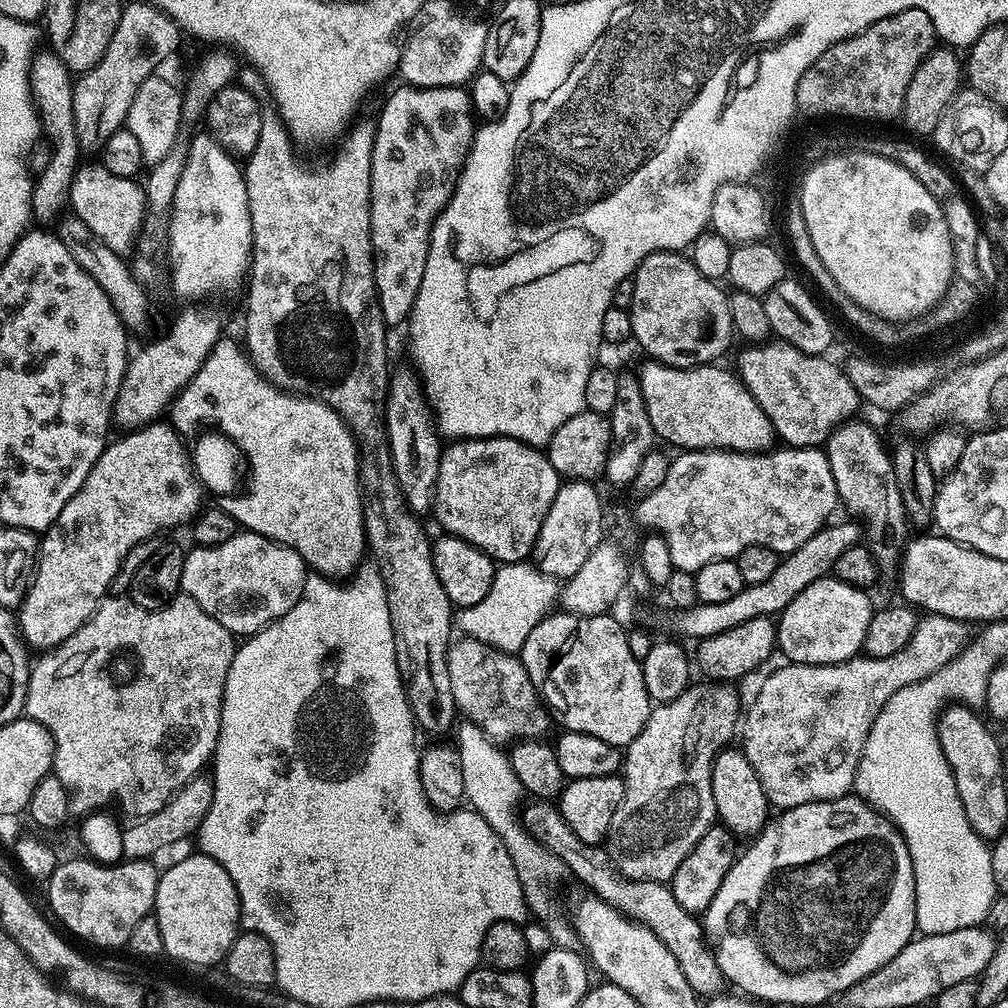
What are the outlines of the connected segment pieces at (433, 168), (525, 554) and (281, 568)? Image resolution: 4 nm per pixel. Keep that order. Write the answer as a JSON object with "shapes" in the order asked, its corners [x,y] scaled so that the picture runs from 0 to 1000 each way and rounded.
{"shapes":[[[[396,85],[385,95],[377,116],[371,119],[373,136],[371,137],[371,149],[369,150],[369,164],[367,165],[367,228],[369,229],[369,259],[371,260],[371,276],[373,288],[377,296],[377,307],[381,313],[382,322],[400,322],[409,312],[409,305],[415,296],[415,284],[419,284],[419,272],[423,269],[423,252],[429,235],[429,223],[446,200],[450,192],[452,183],[456,179],[456,171],[460,168],[460,162],[464,159],[464,151],[468,148],[468,136],[474,126],[468,110],[468,96],[463,86],[454,87],[411,87],[408,85]]],[[[475,433],[473,437],[453,437],[445,439],[437,449],[437,461],[435,462],[435,474],[433,475],[433,491],[431,493],[431,509],[433,516],[438,520],[439,527],[446,532],[453,532],[462,538],[466,538],[474,546],[478,546],[489,557],[496,560],[515,560],[523,557],[528,551],[528,544],[532,541],[534,526],[538,526],[538,518],[550,498],[550,490],[554,490],[558,474],[550,466],[550,462],[544,456],[543,451],[535,444],[527,444],[525,440],[514,438],[510,435],[501,433]]],[[[238,526],[233,532],[224,534],[224,538],[216,542],[203,544],[194,542],[191,545],[191,548],[189,545],[184,551],[181,562],[179,582],[182,590],[192,593],[192,597],[196,597],[196,601],[200,601],[204,609],[220,617],[220,621],[224,621],[226,627],[238,633],[245,633],[252,627],[260,626],[265,619],[270,619],[276,613],[280,613],[284,605],[289,605],[292,597],[300,593],[302,578],[308,570],[306,561],[296,549],[270,536],[265,536],[263,532],[257,532],[255,528]]]]}

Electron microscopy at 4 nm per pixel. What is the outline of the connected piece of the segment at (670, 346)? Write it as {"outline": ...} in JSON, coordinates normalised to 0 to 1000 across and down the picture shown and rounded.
{"outline":[[[650,250],[632,264],[627,274],[629,282],[627,314],[627,333],[644,349],[648,358],[664,361],[670,365],[690,365],[694,361],[713,358],[713,353],[728,337],[724,304],[720,290],[714,287],[711,279],[692,272],[686,257],[675,250]]]}

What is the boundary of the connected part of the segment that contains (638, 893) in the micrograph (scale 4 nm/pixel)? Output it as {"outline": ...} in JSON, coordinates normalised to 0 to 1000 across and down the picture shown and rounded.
{"outline":[[[528,796],[518,806],[518,816],[521,822],[536,837],[546,842],[556,852],[564,866],[567,865],[583,880],[582,884],[599,893],[607,901],[612,901],[617,908],[632,917],[641,919],[669,946],[674,960],[685,974],[685,978],[695,990],[705,990],[719,983],[720,973],[710,956],[710,948],[698,927],[698,918],[688,906],[677,903],[673,899],[673,891],[669,891],[666,880],[662,876],[654,877],[644,873],[626,873],[621,871],[607,857],[602,840],[577,835],[573,827],[562,819],[555,801],[548,796]]]}

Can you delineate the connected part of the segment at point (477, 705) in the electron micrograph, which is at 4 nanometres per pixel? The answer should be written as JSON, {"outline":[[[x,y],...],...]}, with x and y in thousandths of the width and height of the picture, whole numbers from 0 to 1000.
{"outline":[[[469,633],[449,634],[444,641],[446,685],[457,711],[473,718],[490,736],[517,736],[544,729],[546,706],[522,669],[515,650],[497,647]]]}

